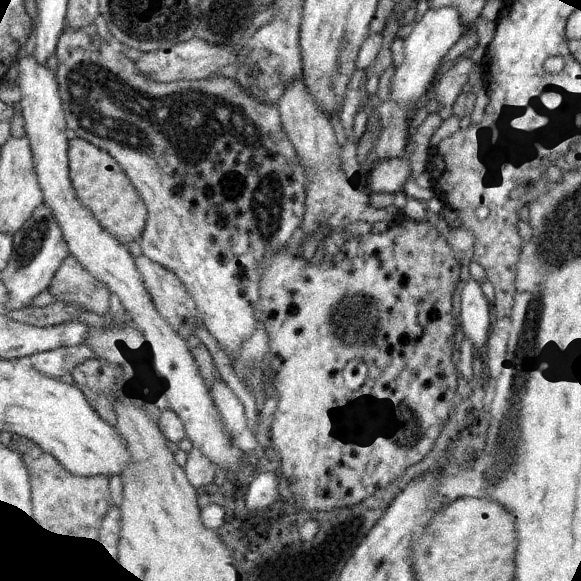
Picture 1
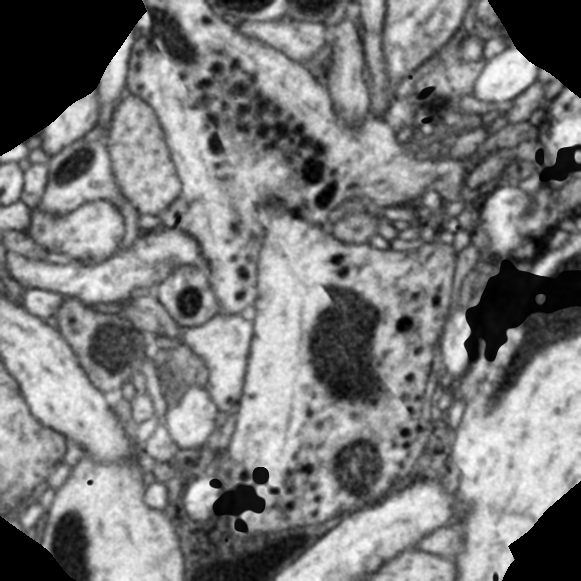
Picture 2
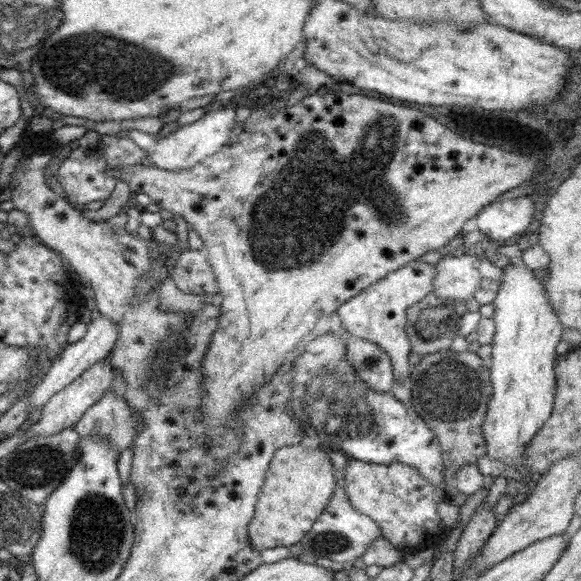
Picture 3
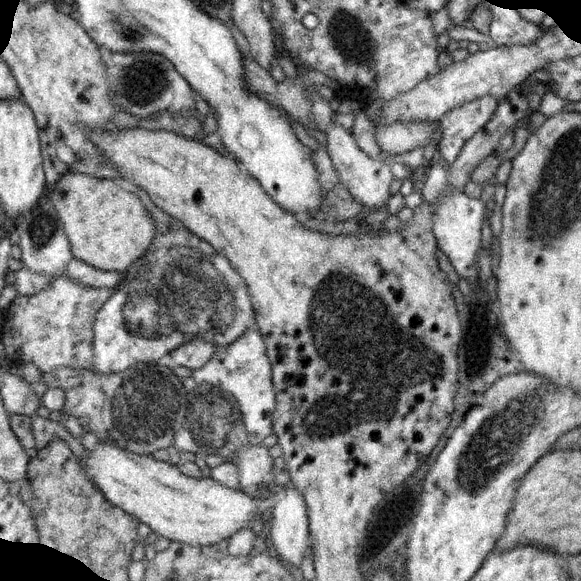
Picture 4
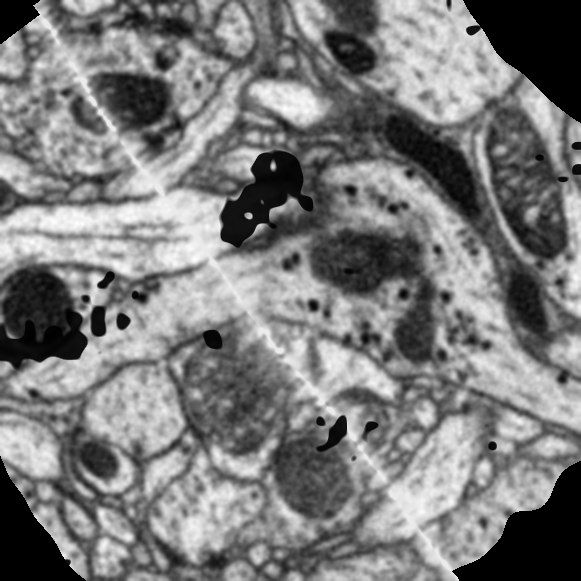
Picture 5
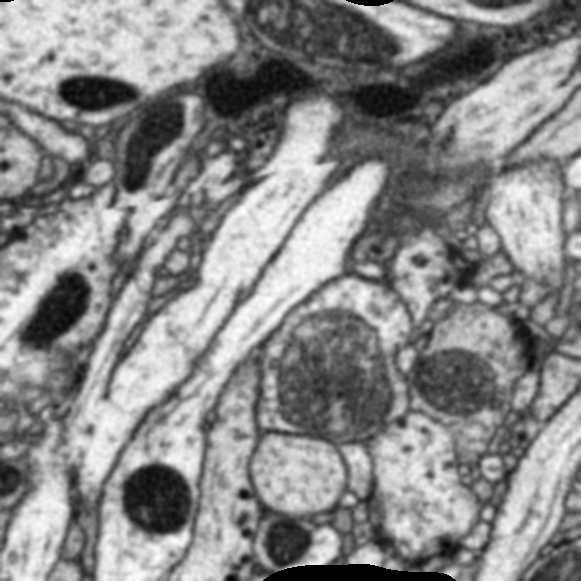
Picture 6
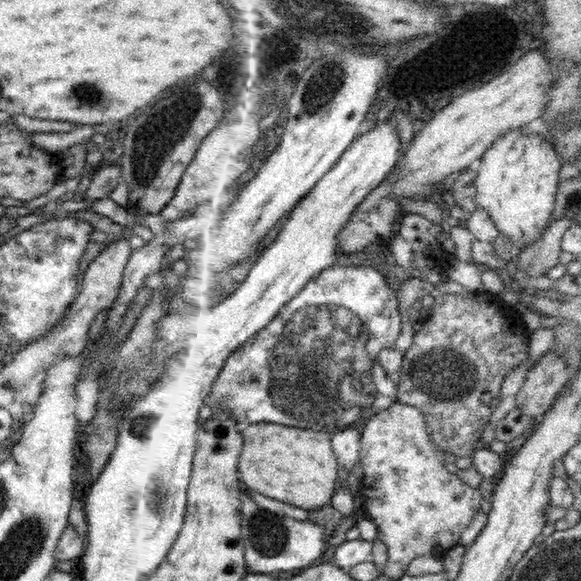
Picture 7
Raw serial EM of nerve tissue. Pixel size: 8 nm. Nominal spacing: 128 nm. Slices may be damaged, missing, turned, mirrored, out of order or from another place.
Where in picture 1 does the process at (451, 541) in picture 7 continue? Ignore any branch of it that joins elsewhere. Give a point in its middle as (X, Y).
(70, 283)

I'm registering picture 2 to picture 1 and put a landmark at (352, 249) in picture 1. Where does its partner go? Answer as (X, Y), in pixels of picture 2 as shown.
(356, 260)

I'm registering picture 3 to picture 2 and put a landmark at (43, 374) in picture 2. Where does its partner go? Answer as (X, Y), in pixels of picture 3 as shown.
(516, 427)

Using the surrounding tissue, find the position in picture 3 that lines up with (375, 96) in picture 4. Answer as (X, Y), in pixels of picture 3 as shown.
(79, 277)

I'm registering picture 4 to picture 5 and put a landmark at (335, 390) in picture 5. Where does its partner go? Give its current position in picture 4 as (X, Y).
(230, 387)

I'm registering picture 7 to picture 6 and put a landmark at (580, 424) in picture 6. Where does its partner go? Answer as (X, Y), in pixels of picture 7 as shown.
(570, 419)

